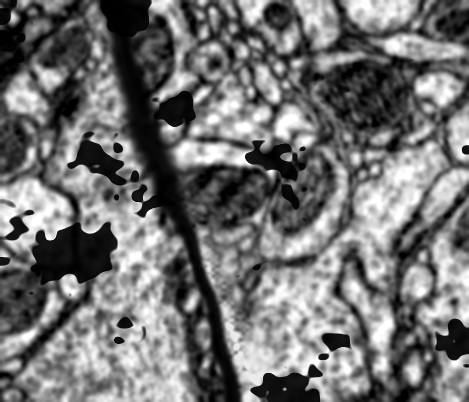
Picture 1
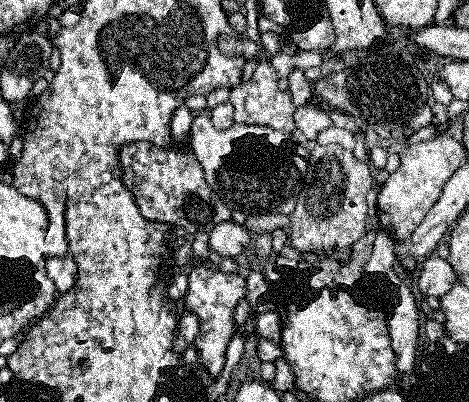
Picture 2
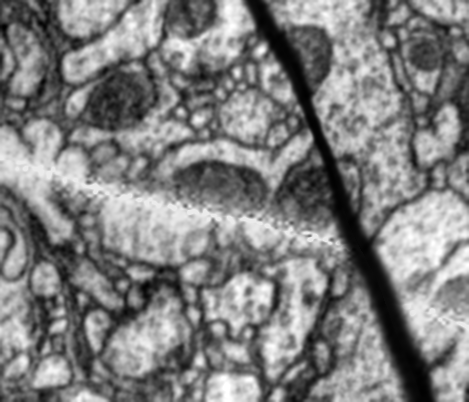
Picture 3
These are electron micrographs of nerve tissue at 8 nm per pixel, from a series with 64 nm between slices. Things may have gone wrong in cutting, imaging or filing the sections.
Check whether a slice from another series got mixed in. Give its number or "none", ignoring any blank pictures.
none

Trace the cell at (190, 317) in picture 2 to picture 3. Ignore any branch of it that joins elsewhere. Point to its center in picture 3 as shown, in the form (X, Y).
(321, 356)

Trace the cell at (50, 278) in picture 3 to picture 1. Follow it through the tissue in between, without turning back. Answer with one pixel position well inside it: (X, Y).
(417, 283)

